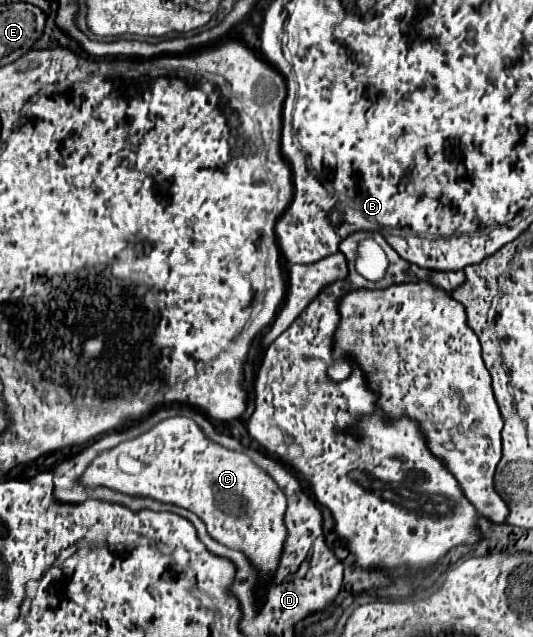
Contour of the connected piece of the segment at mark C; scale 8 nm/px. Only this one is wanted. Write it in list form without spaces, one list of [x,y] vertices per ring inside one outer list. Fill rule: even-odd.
[[[168,405],[164,408],[169,408],[169,406],[175,406],[175,416],[159,422],[149,432],[133,440],[121,442],[119,446],[107,452],[101,452],[93,460],[89,470],[83,474],[83,484],[109,486],[109,488],[115,488],[131,496],[151,496],[155,500],[171,502],[171,504],[177,504],[181,508],[195,512],[207,524],[207,530],[215,540],[219,540],[221,544],[229,548],[237,548],[245,552],[247,558],[251,558],[255,568],[261,572],[263,580],[267,580],[267,576],[273,574],[279,562],[281,546],[285,540],[283,514],[287,508],[287,500],[285,500],[283,490],[273,482],[273,478],[265,470],[255,466],[245,454],[231,452],[227,448],[221,448],[209,442],[203,436],[201,428],[190,417],[191,412],[198,411],[184,405]]]

